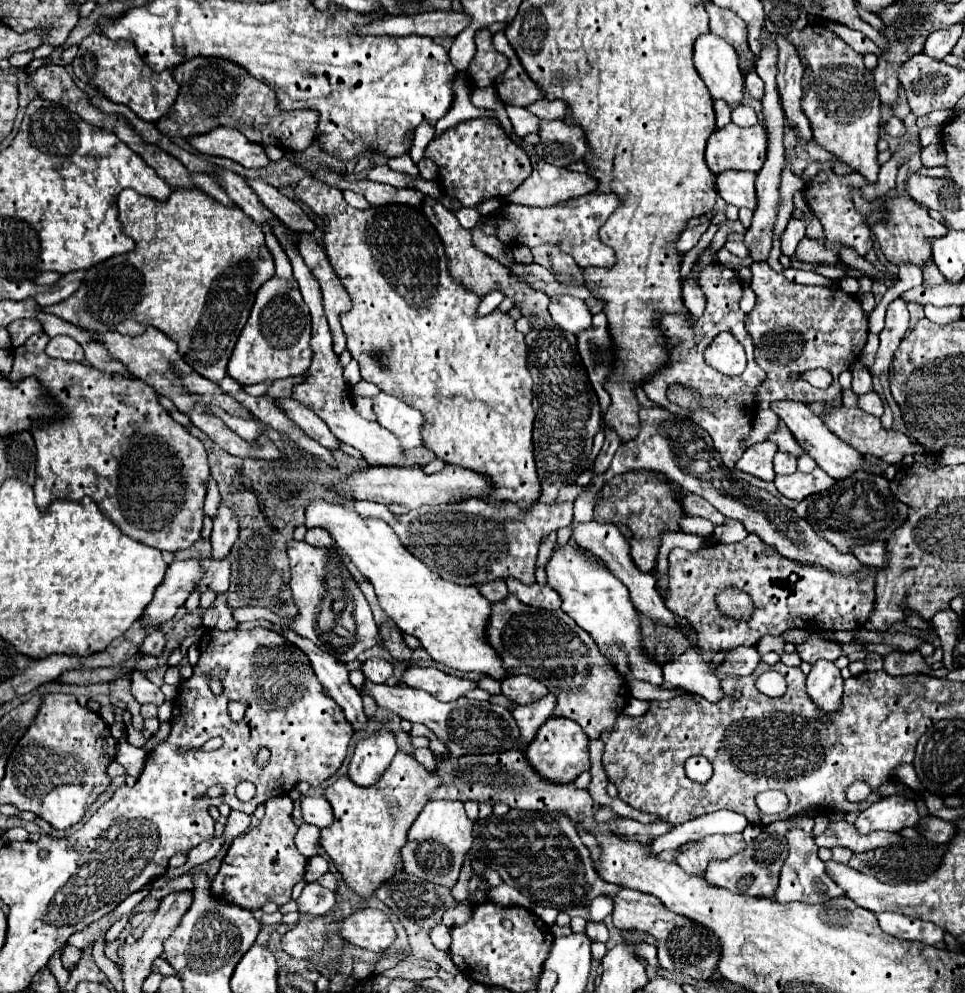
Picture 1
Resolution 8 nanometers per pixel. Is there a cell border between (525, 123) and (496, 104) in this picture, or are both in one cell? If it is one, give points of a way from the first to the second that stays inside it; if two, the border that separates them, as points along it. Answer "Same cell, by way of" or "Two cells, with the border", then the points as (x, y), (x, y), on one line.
Two cells, with the border (505, 104), (507, 114), (509, 115), (509, 120), (511, 120), (513, 124), (515, 134), (517, 134), (521, 140)

